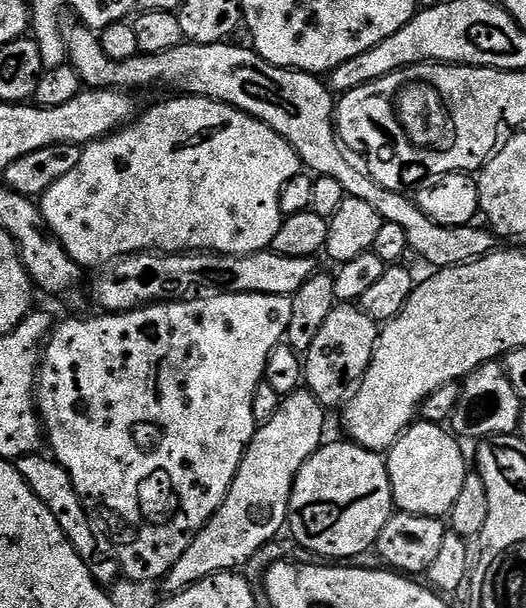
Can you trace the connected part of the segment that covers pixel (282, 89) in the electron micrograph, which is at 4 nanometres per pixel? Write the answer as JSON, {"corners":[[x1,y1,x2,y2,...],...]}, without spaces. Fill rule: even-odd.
{"corners":[[81,25,75,26,75,28,75,31,71,30,68,35,68,59,78,71,78,75,87,88,121,89,127,93,134,93,137,87,154,87,157,83,166,82,170,87,183,87,186,90,183,92,190,95,200,95,203,99,214,99,218,103,226,103,230,107,248,113,253,119,259,119,264,125,268,125,273,131,280,133,280,137,284,137,284,141,288,141,292,145,292,149,297,153,299,161,307,172,313,173,315,176,332,177,332,181,337,181,349,198,359,199,372,205,372,209,376,209,376,213,380,213,380,217,385,222,400,225,400,228,404,229,409,250,413,253,415,251,424,262,431,263,431,268,459,267,465,263,475,263,477,259,482,259,495,250,495,236,485,226,482,228,478,227,479,225,469,227,440,225,436,221,432,221,432,217,425,215,409,194,384,189,384,185,377,183,359,164,358,168,353,163,355,160,342,146,338,137,335,96,323,80,322,83,318,80,321,78,317,74,308,71,292,71,289,67,277,67,264,61,264,57,260,57,258,52,249,46,246,46,247,48,237,47,237,42,234,41,217,43,216,45,196,45,195,43,183,42,182,46,176,49,168,49,168,53,160,53,159,55,139,53,130,59,116,61,112,57,108,57,108,53,104,53,101,38,95,32]]}

